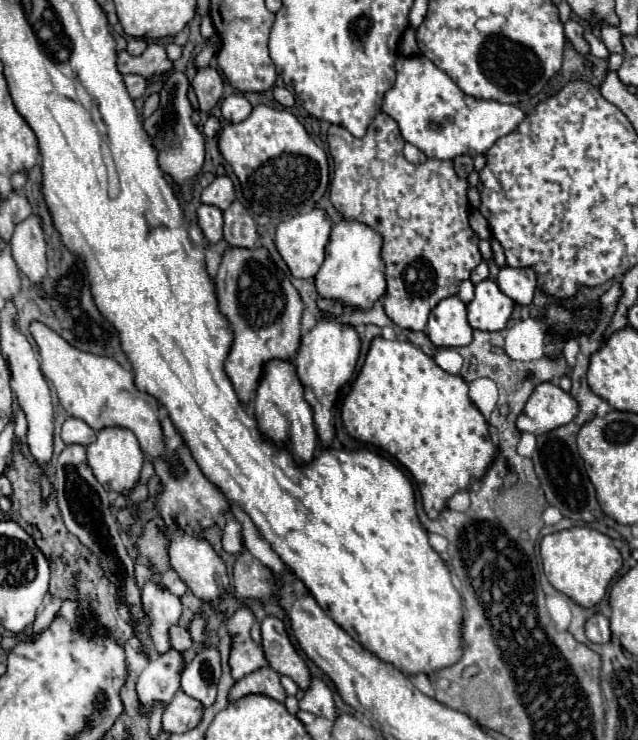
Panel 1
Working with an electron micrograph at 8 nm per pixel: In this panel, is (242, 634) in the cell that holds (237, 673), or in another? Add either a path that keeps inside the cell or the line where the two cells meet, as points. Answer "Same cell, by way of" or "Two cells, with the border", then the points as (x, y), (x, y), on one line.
Same cell, by way of (236, 653)

